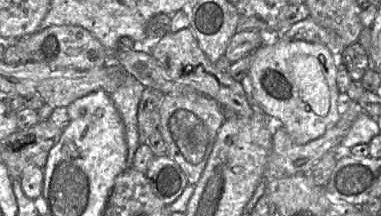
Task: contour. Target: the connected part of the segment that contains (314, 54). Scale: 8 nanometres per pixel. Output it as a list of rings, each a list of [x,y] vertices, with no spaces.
[[[267,36],[266,41],[250,54],[248,75],[252,79],[253,98],[265,114],[281,121],[292,141],[303,145],[321,137],[334,126],[339,118],[339,95],[337,67],[329,49],[321,44],[304,40],[284,40],[278,36]]]

